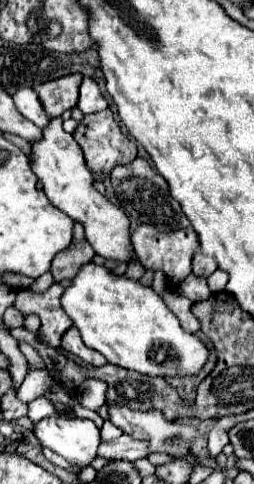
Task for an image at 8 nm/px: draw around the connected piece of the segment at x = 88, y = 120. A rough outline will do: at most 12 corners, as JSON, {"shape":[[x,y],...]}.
{"shape":[[111,109],[85,115],[73,133],[93,173],[137,157]]}

